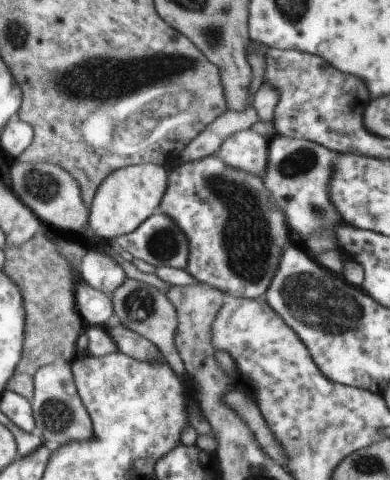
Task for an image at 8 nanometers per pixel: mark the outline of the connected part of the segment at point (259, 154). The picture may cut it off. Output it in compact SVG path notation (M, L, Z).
M249 129L228 137L216 155L232 168L262 176L268 161L268 138Z

